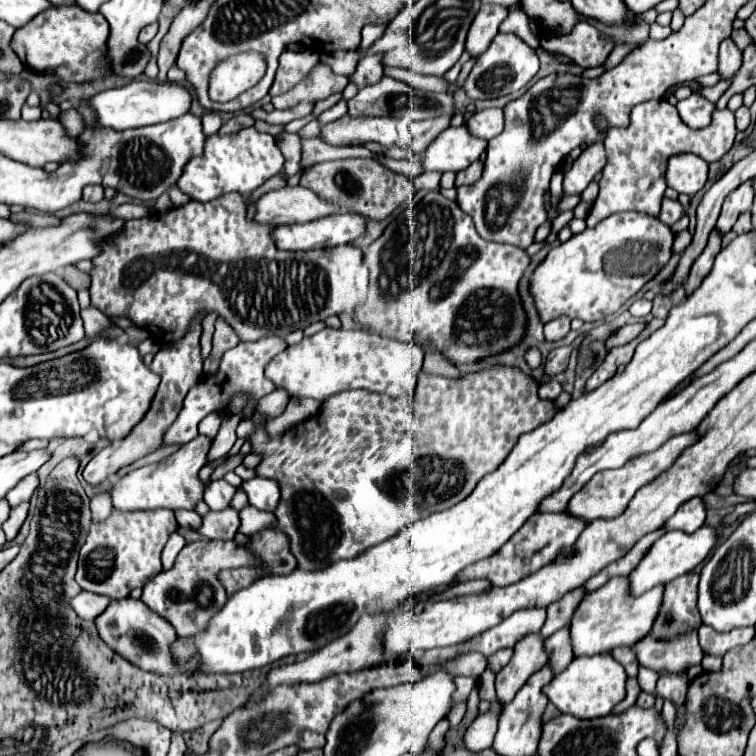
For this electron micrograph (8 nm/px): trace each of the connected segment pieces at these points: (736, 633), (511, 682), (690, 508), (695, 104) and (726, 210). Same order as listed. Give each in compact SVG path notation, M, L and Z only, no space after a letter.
M709 626L699 628L699 644L703 652L711 656L719 656L719 658L723 658L735 646L745 646L749 640L753 640L753 636L755 636L753 628L737 628L725 634L715 632Z
M529 634L515 646L515 654L509 660L509 664L497 672L495 688L497 688L497 700L503 704L511 702L517 694L517 690L527 682L527 678L545 666L545 652L541 648L541 636Z
M691 498L691 500L683 502L679 506L679 510L675 512L675 516L669 518L663 524L663 530L665 532L681 530L681 532L689 534L689 532L695 532L697 528L701 528L703 526L703 520L705 520L705 508L703 508L701 498Z
M693 94L687 100L679 102L677 110L679 110L679 116L685 118L685 124L689 124L691 128L705 128L713 120L715 104L705 100L705 96L701 94Z
M747 180L745 184L737 186L737 190L733 190L725 202L723 202L723 210L721 210L721 216L717 220L717 228L727 234L731 230L731 226L735 224L737 216L745 210L751 208L751 202L753 202L753 196L755 196L755 190L753 190L753 180Z

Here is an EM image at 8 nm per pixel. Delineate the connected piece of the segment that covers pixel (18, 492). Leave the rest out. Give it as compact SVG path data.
M29 474L29 476L25 476L25 480L21 480L15 488L11 488L11 492L7 492L5 500L9 502L11 508L19 506L21 502L29 502L29 498L31 498L31 494L35 492L37 486L39 486L37 474Z

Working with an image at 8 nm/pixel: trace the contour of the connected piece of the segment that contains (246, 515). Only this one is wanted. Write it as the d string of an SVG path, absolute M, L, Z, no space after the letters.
M245 506L239 512L239 518L241 518L239 532L245 534L245 536L257 534L257 532L267 530L267 528L277 528L275 514L271 514L271 512L257 512L257 508L251 508L251 506Z

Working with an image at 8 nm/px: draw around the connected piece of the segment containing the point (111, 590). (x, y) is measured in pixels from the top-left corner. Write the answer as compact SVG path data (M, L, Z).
M143 510L143 512L111 512L103 524L91 524L87 542L79 552L79 568L75 574L77 584L93 594L103 594L111 600L127 598L133 588L145 584L157 576L161 566L161 550L171 532L175 532L177 520L173 510Z

